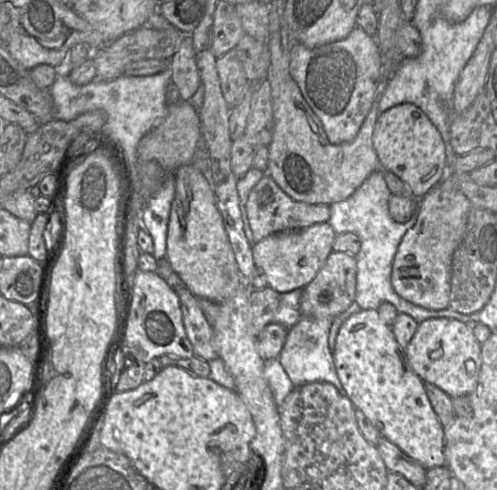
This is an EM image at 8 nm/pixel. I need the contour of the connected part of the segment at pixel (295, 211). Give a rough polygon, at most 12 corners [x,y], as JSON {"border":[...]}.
{"border":[[268,173],[246,209],[258,243],[328,222],[328,204],[293,200]]}

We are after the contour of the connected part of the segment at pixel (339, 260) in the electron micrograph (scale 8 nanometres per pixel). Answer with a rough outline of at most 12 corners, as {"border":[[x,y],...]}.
{"border":[[332,251],[303,289],[302,316],[334,318],[354,302],[356,256]]}

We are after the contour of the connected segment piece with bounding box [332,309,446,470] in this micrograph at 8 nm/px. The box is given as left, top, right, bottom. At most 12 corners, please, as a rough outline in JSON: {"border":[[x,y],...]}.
{"border":[[377,309],[343,322],[347,397],[426,470],[444,427]]}

